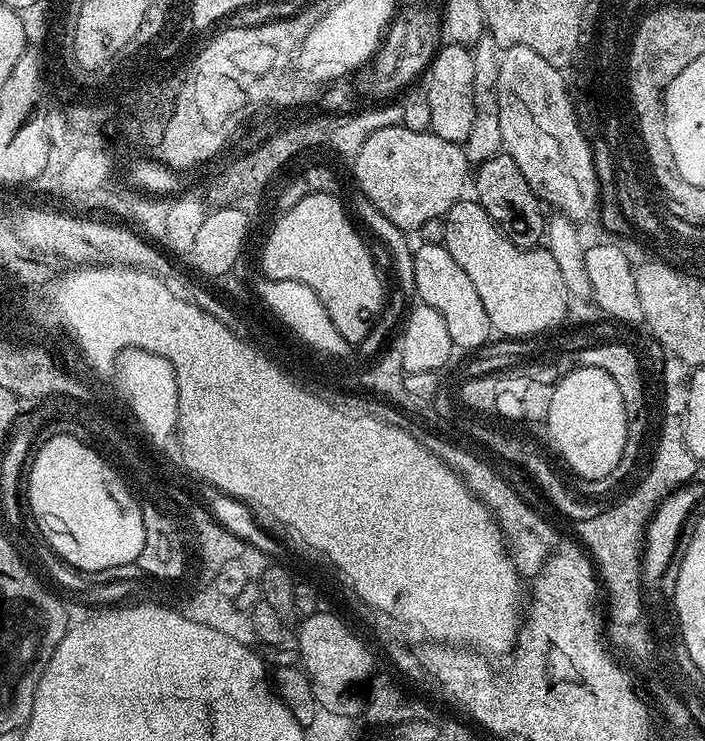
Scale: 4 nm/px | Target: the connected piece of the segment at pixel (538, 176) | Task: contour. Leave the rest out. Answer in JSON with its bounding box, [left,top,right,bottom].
[498,46,600,222]

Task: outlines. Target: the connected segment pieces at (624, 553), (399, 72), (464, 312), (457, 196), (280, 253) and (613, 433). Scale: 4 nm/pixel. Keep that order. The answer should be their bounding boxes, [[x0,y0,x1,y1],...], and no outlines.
[[580,462,672,624],[320,5,443,113],[414,243,494,349],[354,124,470,234],[264,196,384,346],[546,368,627,480]]

